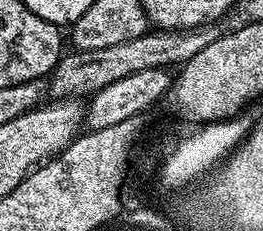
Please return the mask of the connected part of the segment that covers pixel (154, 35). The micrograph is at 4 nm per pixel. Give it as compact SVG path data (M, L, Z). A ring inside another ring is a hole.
M221 21L205 22L191 30L160 30L151 28L144 36L136 36L136 40L124 40L124 44L112 44L112 48L99 50L80 50L77 52L63 53L58 59L48 78L48 94L51 99L64 98L85 99L95 94L100 88L121 80L123 76L132 76L132 72L140 72L144 68L181 67L196 52L208 48L212 40L216 40L224 33Z

